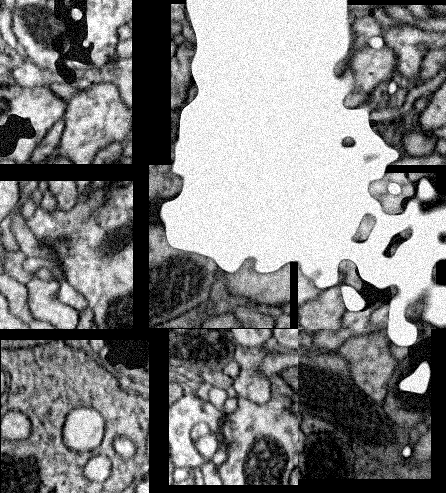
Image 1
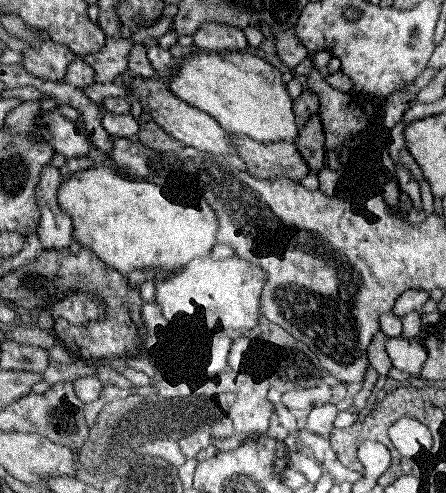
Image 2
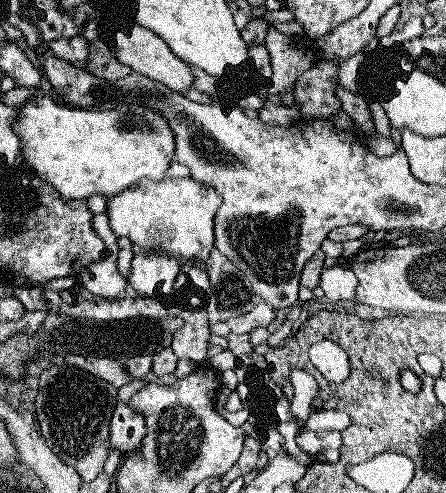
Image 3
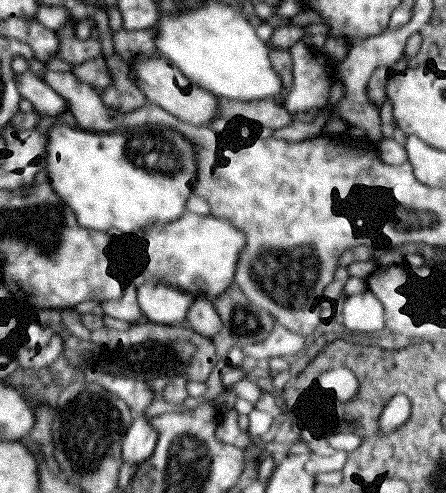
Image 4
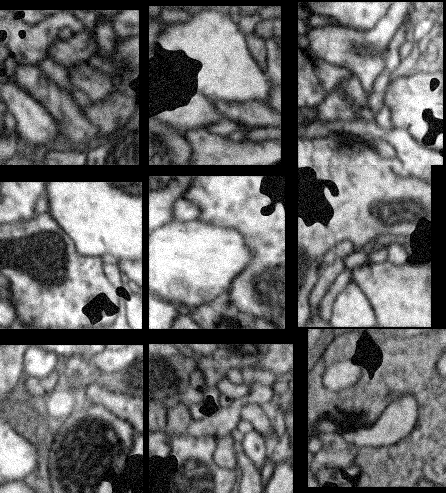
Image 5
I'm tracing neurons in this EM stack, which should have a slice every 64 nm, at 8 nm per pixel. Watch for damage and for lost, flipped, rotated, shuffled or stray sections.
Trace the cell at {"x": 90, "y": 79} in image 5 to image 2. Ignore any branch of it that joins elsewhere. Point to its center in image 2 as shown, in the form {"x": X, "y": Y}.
{"x": 122, "y": 126}

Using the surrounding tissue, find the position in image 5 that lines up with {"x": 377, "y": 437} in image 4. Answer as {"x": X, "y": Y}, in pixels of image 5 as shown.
{"x": 382, "y": 436}

